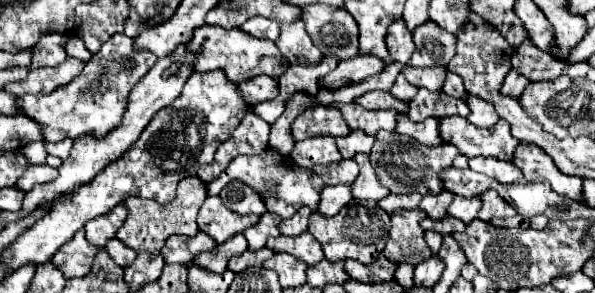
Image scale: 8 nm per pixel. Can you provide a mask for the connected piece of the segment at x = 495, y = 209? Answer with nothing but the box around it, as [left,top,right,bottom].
[478,190,516,222]

